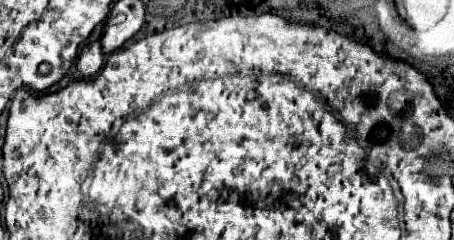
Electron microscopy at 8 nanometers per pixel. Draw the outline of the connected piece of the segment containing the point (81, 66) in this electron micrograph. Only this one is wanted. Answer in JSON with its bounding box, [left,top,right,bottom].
[78,39,104,77]

